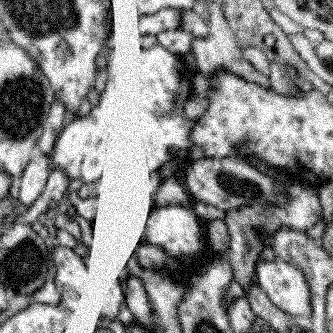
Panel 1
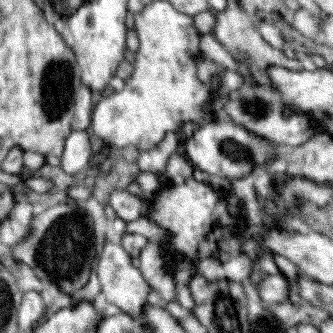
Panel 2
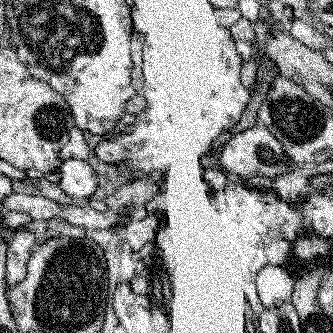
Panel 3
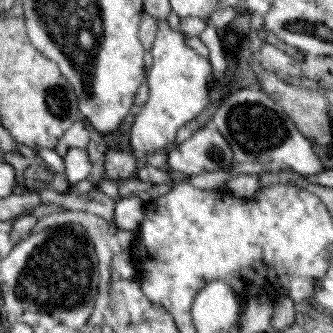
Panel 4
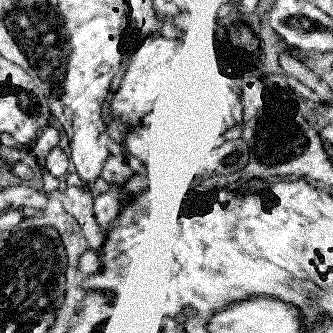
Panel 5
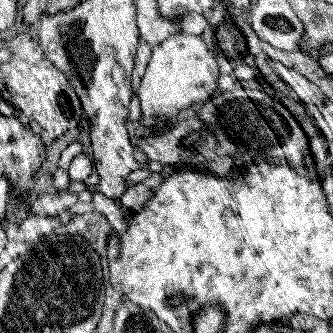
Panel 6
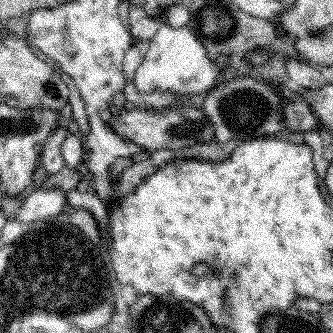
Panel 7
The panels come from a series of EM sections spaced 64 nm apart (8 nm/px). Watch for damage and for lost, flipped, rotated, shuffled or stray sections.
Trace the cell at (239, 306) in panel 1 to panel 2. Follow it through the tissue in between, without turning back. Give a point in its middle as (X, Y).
(276, 291)

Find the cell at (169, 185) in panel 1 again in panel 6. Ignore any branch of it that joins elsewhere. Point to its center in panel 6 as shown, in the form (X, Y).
(135, 178)

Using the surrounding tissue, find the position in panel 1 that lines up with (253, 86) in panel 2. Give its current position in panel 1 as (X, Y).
(245, 122)

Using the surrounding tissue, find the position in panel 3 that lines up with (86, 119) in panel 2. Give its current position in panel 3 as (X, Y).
(83, 148)

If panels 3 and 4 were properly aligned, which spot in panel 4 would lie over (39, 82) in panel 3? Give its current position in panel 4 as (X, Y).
(46, 55)

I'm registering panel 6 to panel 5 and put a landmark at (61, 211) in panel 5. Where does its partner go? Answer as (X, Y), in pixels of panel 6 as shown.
(82, 210)

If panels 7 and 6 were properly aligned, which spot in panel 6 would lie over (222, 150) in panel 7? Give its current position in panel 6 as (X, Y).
(222, 160)

